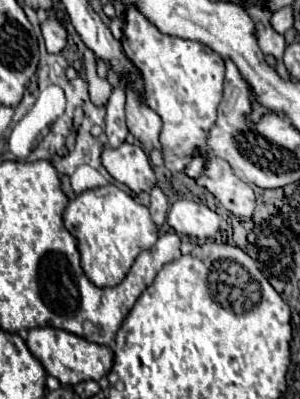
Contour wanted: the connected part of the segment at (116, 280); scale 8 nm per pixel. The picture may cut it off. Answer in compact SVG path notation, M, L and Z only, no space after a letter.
M115 185L85 191L71 199L65 209L63 221L65 227L77 237L81 267L85 275L97 287L119 285L131 269L135 257L141 251L153 247L159 235L157 225L151 221L149 209Z

